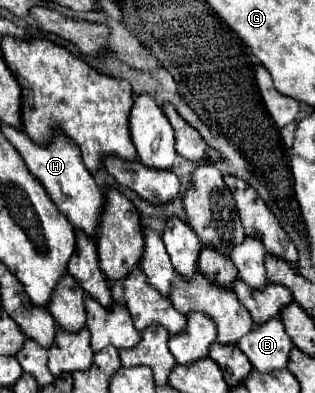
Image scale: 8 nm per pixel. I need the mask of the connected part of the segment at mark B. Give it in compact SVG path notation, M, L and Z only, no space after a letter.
M272 317L262 325L254 325L254 329L238 341L238 347L246 353L252 367L260 373L272 373L288 365L288 355L294 345L280 317Z

